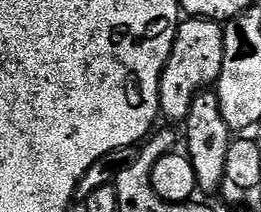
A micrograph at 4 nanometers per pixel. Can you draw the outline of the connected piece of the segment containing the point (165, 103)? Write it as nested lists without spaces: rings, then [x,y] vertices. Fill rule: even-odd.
[[[190,17],[181,22],[177,27],[175,45],[159,81],[159,107],[163,118],[176,123],[184,121],[194,97],[205,87],[211,86],[220,75],[224,53],[223,26],[217,20]]]

